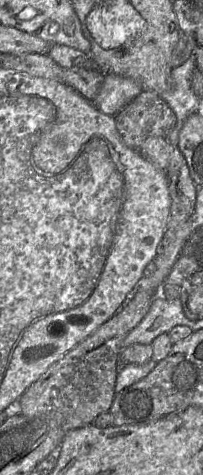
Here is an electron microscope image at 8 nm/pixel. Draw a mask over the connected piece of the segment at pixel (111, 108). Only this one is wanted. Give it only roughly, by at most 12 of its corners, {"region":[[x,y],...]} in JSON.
{"region":[[104,73],[93,103],[115,116],[142,91],[132,78]]}

